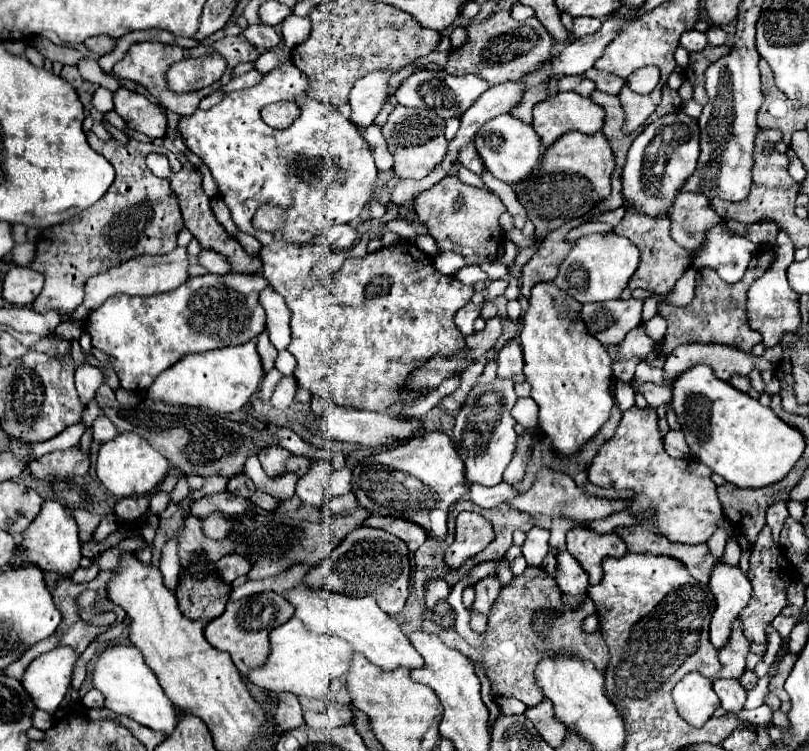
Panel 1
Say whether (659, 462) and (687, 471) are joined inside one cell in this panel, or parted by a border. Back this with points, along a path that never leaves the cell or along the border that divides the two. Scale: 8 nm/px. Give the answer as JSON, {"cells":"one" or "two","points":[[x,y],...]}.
{"cells":"one","points":[[673,471]]}

